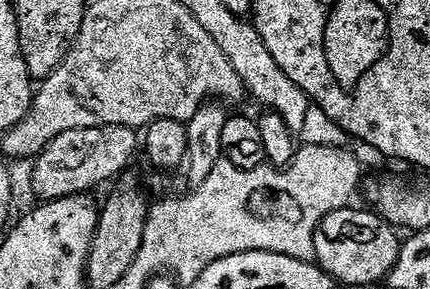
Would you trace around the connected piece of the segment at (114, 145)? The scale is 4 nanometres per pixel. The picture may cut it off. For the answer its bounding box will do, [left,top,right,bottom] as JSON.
[34,126,135,202]

